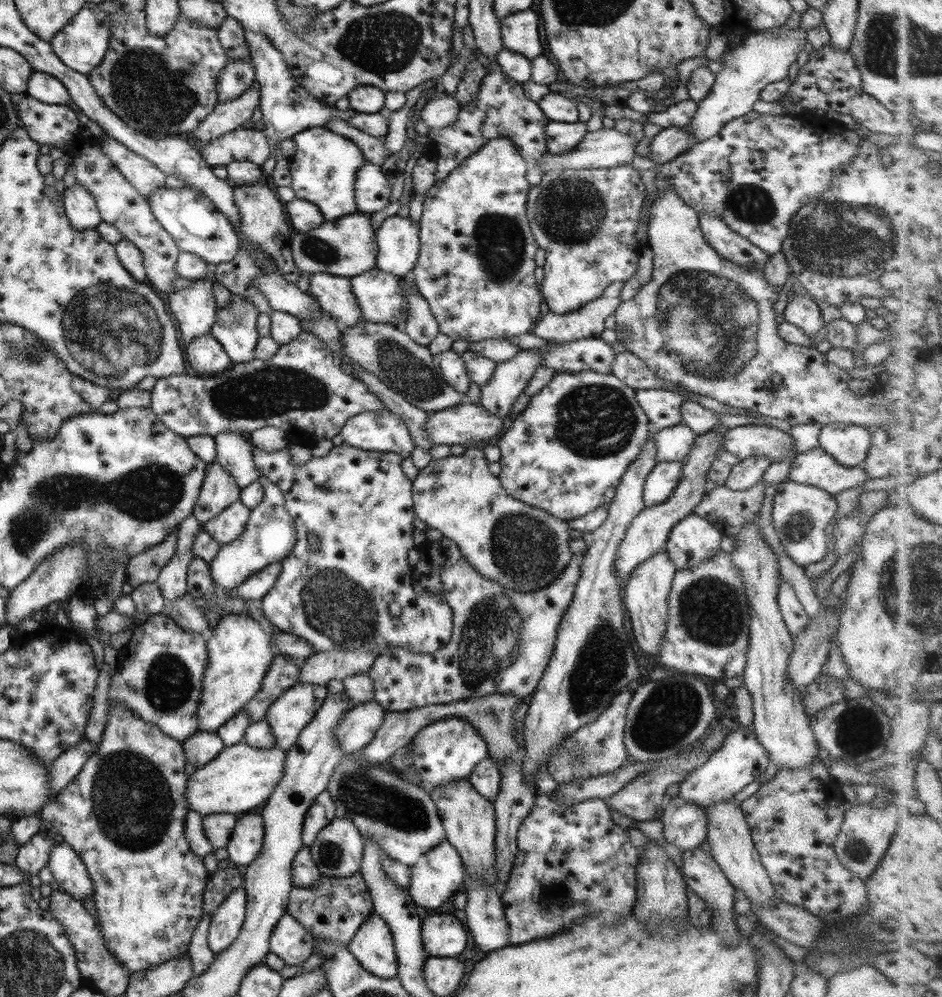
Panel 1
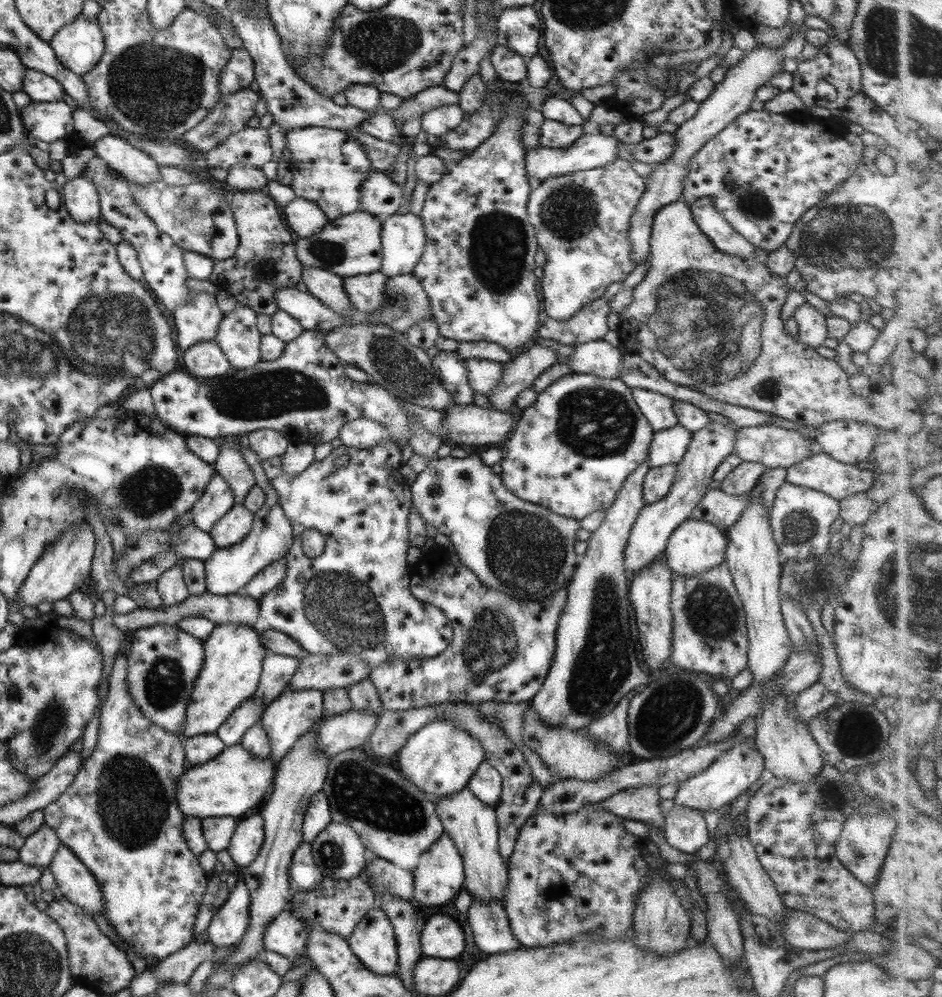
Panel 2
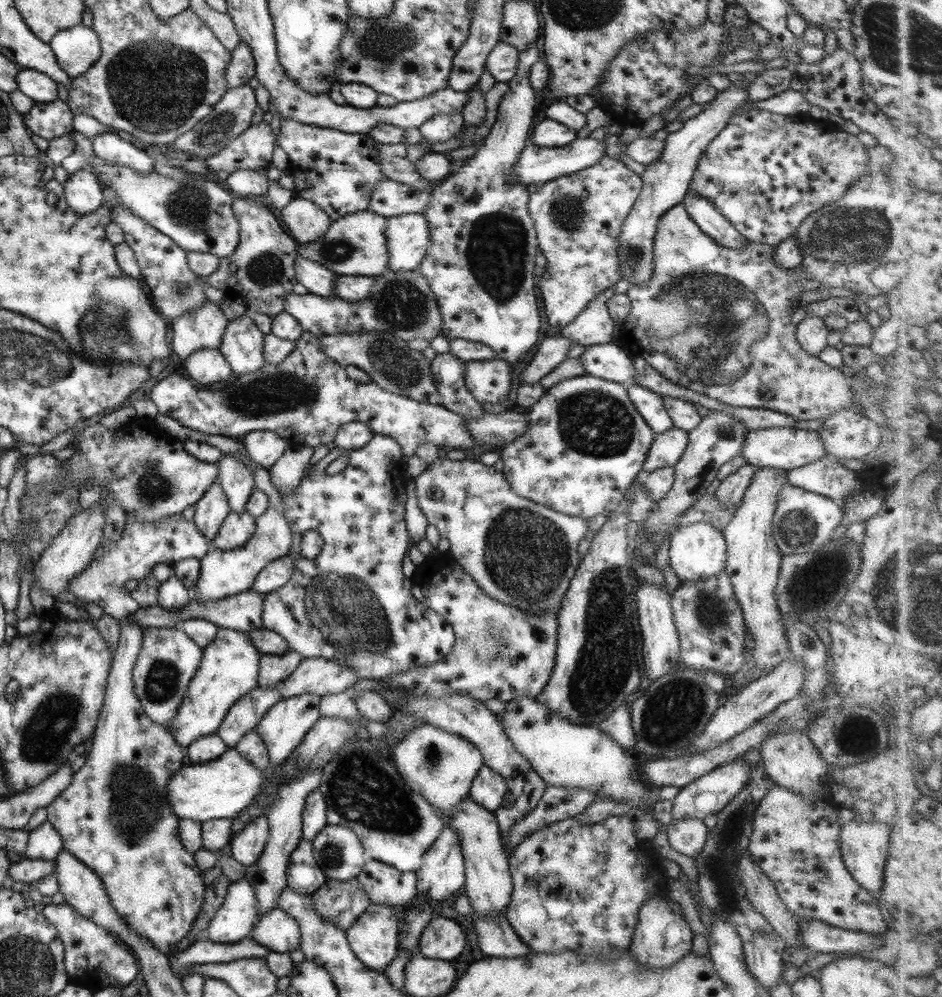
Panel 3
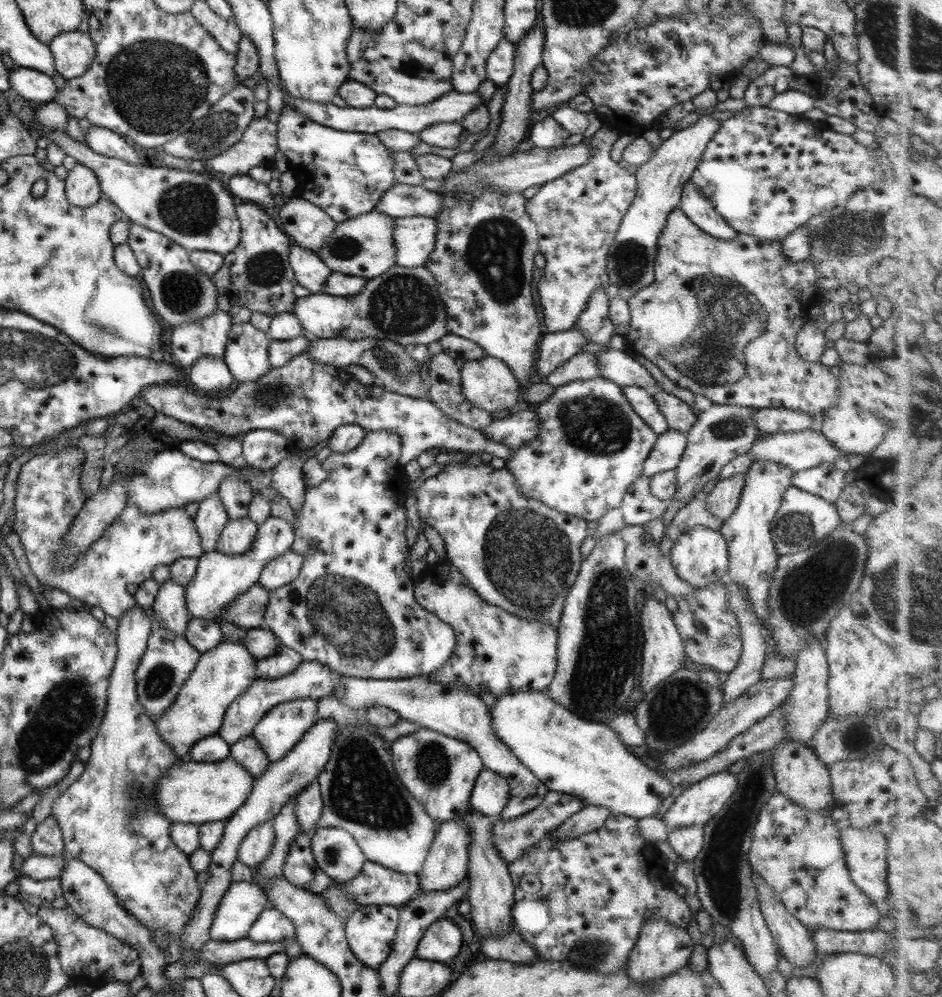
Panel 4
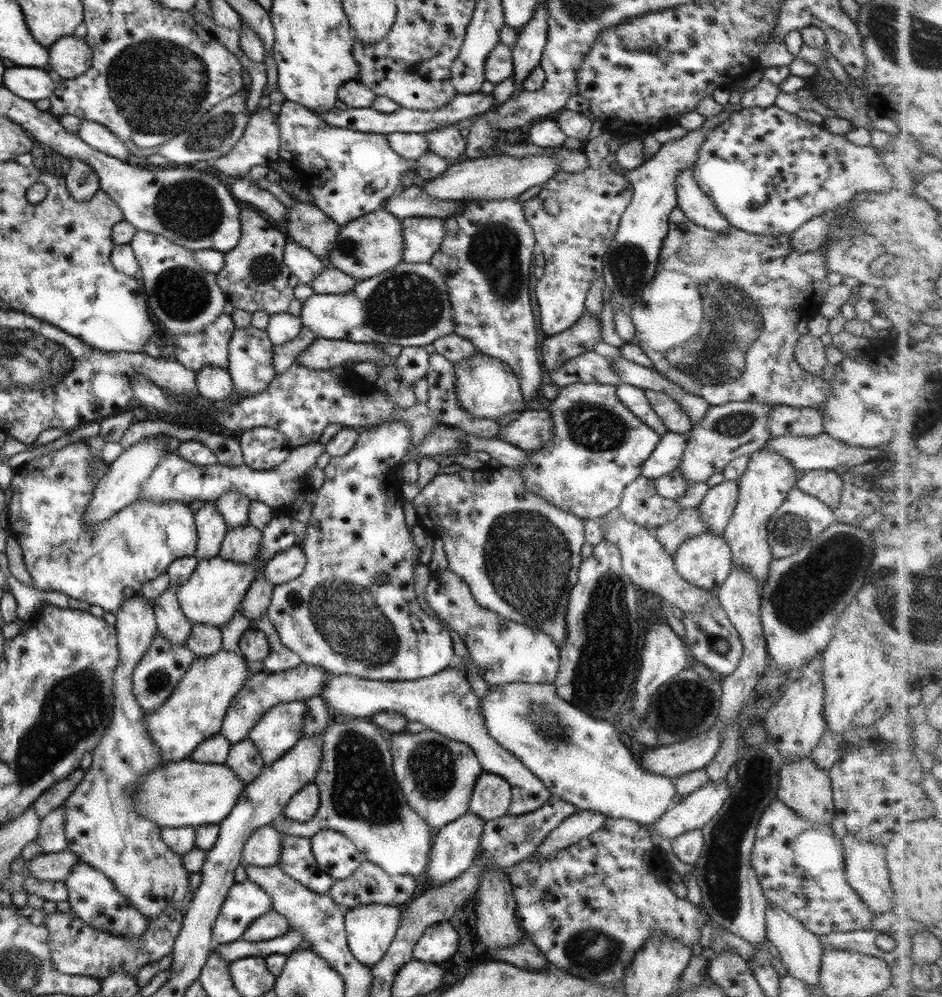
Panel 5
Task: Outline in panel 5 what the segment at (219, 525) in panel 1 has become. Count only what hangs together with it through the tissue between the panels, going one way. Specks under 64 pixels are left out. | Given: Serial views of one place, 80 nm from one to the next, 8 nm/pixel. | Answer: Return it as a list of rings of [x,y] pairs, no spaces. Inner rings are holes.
[[[246,524],[239,528],[227,528],[218,556],[237,565],[247,565],[257,559],[262,532]]]

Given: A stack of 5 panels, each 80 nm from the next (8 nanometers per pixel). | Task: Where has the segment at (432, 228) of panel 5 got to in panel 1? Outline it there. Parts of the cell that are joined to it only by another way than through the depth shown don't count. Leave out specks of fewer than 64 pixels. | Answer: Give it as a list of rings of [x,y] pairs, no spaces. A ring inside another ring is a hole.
[[[399,215],[388,216],[380,227],[375,230],[375,239],[378,253],[376,254],[376,267],[381,272],[388,272],[399,280],[405,277],[415,266],[419,251],[419,227],[418,223],[412,221],[409,217],[399,217]]]

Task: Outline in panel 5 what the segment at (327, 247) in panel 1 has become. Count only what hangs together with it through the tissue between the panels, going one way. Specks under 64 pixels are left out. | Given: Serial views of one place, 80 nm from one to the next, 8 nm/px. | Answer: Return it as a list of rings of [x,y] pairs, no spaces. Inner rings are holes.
[[[379,208],[340,226],[335,246],[328,257],[331,266],[351,279],[361,281],[397,266],[402,261],[403,249],[401,220]]]

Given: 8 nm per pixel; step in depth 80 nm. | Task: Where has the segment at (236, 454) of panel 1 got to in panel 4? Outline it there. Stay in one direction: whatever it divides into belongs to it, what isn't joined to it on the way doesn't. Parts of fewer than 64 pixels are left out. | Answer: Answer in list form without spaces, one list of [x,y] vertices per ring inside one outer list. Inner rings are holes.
[[[234,468],[234,474],[226,476],[222,480],[216,492],[225,509],[228,520],[248,516],[248,504],[253,495],[251,487],[242,478],[238,478],[236,470],[237,468]]]

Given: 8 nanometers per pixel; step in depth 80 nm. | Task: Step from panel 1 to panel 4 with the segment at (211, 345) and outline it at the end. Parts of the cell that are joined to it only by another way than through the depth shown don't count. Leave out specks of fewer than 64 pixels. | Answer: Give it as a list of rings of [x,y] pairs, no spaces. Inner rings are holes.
[[[201,357],[187,370],[193,389],[211,397],[223,395],[232,387],[234,380],[223,359]]]

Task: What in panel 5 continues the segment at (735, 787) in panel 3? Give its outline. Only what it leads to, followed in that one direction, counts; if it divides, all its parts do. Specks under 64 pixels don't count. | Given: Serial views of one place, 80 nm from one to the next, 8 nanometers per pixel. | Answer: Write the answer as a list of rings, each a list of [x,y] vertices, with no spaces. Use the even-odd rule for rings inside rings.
[[[708,781],[705,787],[669,806],[652,826],[653,831],[665,840],[673,840],[685,832],[701,831],[730,796],[730,792],[731,788],[727,787],[725,781],[717,785]]]

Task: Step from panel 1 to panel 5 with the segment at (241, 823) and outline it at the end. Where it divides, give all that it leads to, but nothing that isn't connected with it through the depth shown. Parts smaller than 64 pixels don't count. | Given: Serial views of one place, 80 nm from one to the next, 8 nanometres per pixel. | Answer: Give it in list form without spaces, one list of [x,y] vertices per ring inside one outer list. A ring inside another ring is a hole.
[[[273,824],[257,828],[245,841],[241,851],[240,864],[276,867],[280,857],[282,838],[283,836],[273,829]]]

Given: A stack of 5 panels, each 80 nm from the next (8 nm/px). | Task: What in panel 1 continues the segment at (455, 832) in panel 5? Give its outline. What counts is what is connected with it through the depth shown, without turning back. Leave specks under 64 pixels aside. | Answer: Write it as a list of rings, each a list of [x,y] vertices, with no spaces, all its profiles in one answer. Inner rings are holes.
[[[446,840],[424,852],[410,867],[410,873],[408,896],[415,905],[423,906],[423,908],[440,908],[455,894],[462,891],[464,885],[464,868],[460,856]]]

